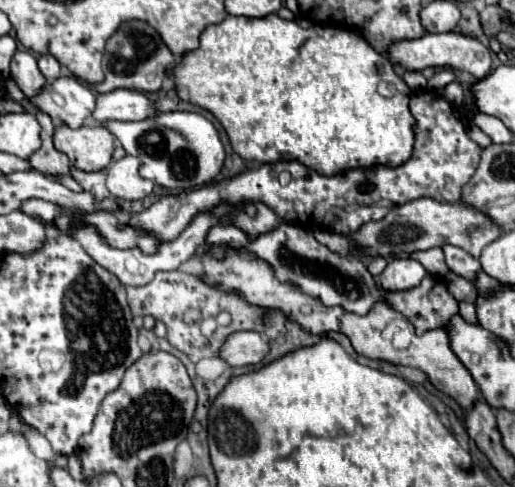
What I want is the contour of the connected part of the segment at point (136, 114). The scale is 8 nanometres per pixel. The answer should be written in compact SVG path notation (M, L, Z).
M115 89L111 93L97 95L97 107L93 111L93 119L97 123L141 121L153 115L153 101L149 101L143 93L129 89Z

